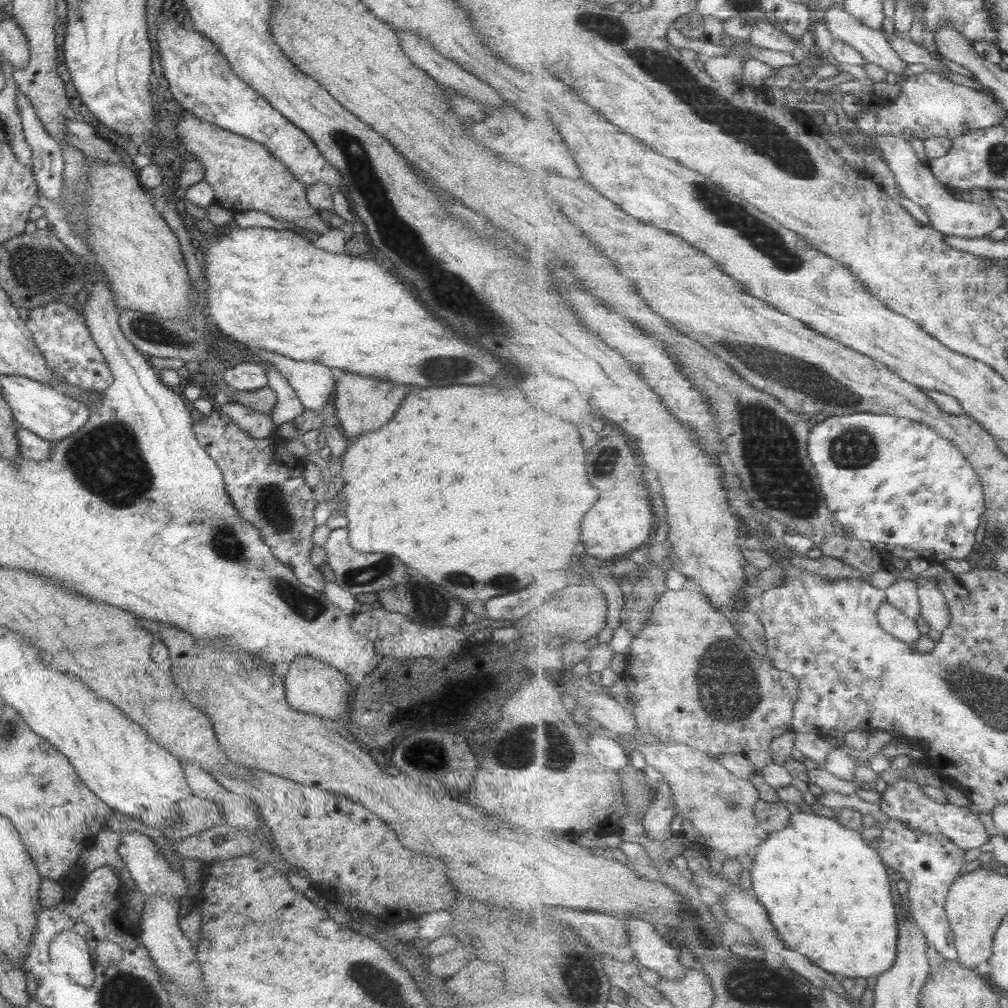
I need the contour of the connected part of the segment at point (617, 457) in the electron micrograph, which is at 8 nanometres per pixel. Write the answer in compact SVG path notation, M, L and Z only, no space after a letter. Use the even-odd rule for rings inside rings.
M609 436L603 438L587 456L589 462L589 480L593 486L601 490L601 498L593 510L585 516L581 526L581 542L587 552L595 556L595 562L606 565L614 558L626 557L651 540L651 530L655 524L655 516L651 510L649 490L645 488L643 470L637 464L633 448L625 436ZM601 558L601 560L599 560Z

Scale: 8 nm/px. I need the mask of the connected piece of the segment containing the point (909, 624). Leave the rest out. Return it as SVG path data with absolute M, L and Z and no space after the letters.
M885 602L877 611L878 621L886 631L895 638L913 646L921 636L921 630L917 628L915 618L906 615L902 610Z

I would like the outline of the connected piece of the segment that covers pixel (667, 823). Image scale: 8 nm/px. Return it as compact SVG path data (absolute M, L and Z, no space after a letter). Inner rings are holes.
M657 779L656 797L643 816L644 828L647 832L646 839L665 842L675 836L671 830L671 822L675 818L674 792L669 782L665 779Z

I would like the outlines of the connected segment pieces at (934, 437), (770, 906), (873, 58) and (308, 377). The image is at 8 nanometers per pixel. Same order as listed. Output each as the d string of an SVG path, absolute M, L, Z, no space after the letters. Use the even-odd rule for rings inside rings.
M847 414L823 417L811 425L809 457L820 475L829 510L859 540L893 544L916 551L929 563L949 558L971 559L977 530L986 512L980 474L951 440L932 427L889 414Z
M797 812L791 815L791 822L783 829L770 832L765 835L763 842L757 848L757 854L754 856L755 862L752 862L753 870L750 875L753 880L753 894L757 894L761 904L769 911L770 918L777 929L777 933L781 936L781 940L785 942L788 948L795 952L804 954L810 958L817 966L824 968L827 972L834 974L842 974L847 978L871 978L878 977L880 974L887 973L893 965L896 964L897 944L900 941L900 922L898 919L898 908L893 899L893 886L889 877L889 868L885 866L881 860L880 854L865 839L864 836L856 830L850 829L848 826L841 824L837 819L818 816L817 814L807 814L805 812Z
M844 2L835 3L822 14L821 20L829 28L834 39L853 46L868 62L879 65L889 76L910 76L909 64L889 44L878 30L865 26L858 18L846 11Z
M252 349L255 356L271 361L279 374L287 380L299 403L311 412L320 414L334 393L335 380L326 366L315 362L295 361L266 350Z

